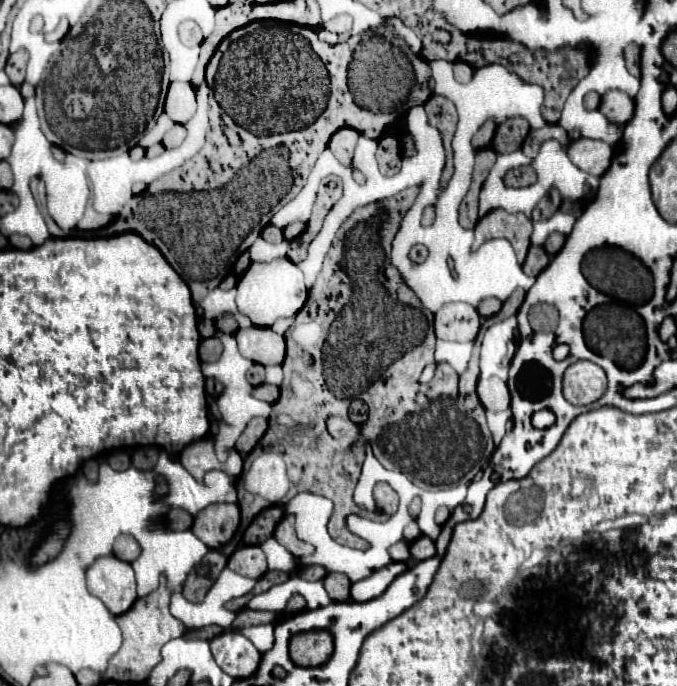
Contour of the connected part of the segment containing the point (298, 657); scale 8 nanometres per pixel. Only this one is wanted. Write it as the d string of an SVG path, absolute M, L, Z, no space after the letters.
M327 631L297 633L289 641L289 657L299 667L319 667L333 653L333 637Z

